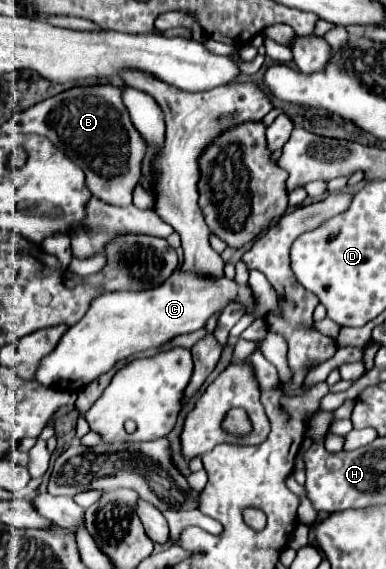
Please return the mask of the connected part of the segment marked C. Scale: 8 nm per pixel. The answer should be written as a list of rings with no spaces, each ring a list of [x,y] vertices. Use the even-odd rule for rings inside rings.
[[[184,271],[172,273],[162,285],[158,285],[158,289],[100,295],[94,299],[86,315],[62,335],[58,347],[38,363],[36,381],[46,387],[78,391],[82,385],[110,371],[116,361],[128,359],[146,349],[156,349],[176,335],[202,329],[206,319],[222,311],[232,299],[240,301],[248,313],[254,307],[250,287],[240,287],[226,277],[204,279]]]

